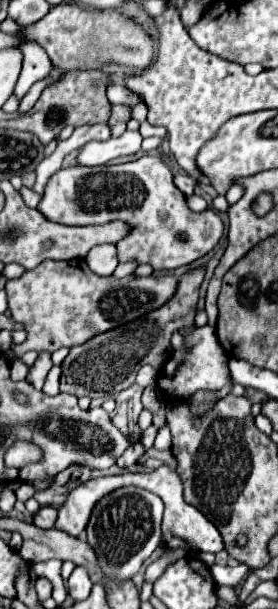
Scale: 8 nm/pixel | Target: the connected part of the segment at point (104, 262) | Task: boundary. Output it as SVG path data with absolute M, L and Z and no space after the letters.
M100 244L94 246L88 254L86 254L86 264L88 268L98 274L98 276L110 276L116 266L118 266L118 254L116 254L116 246L114 244Z

